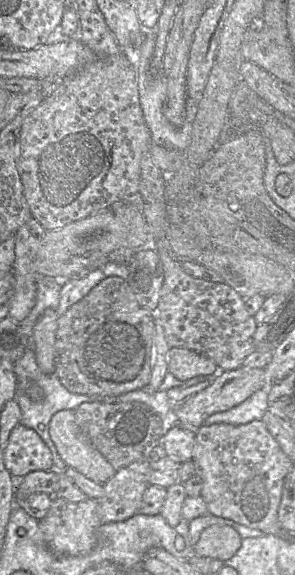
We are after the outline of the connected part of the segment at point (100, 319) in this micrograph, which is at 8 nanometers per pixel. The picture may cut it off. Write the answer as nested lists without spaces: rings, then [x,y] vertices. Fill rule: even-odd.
[[[110,276],[99,282],[81,300],[73,304],[64,314],[58,316],[59,324],[55,343],[55,374],[61,384],[70,392],[83,395],[118,396],[137,389],[146,388],[151,379],[153,367],[154,334],[155,334],[155,311],[150,311],[138,302],[126,279]]]

